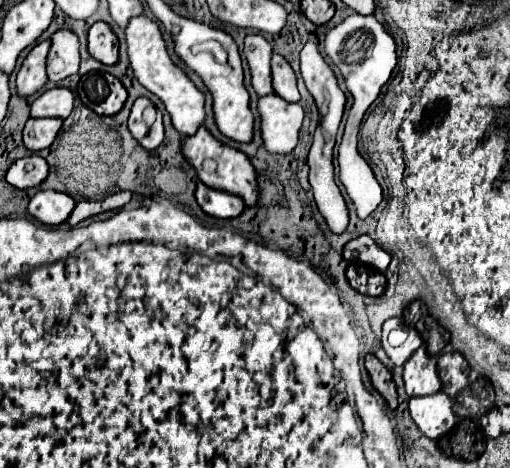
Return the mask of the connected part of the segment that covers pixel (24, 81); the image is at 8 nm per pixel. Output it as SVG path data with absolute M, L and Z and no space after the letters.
M42 40L40 44L36 44L30 54L26 56L26 60L22 62L18 76L16 76L16 88L18 88L18 96L28 98L32 94L36 94L46 82L46 54L50 48L50 40Z

